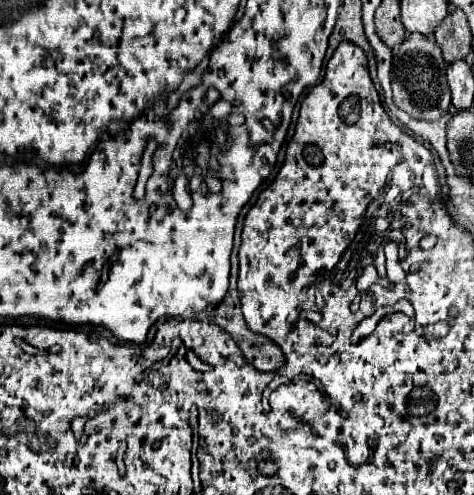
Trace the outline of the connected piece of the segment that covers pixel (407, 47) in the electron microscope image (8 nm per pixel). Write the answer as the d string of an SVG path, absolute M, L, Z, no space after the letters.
M410 33L404 43L394 49L392 59L392 89L394 103L412 115L414 119L440 119L450 109L450 87L446 83L446 63L442 57L442 49L436 45L432 37L422 33Z

